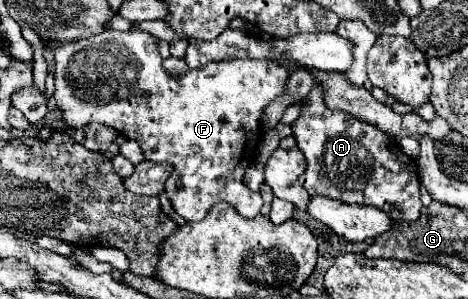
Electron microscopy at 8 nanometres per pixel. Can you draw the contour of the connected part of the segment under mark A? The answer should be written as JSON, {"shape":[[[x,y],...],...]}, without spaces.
{"shape":[[[317,85],[311,90],[313,101],[306,98],[307,105],[302,108],[301,115],[293,125],[293,135],[297,139],[297,147],[303,151],[307,159],[307,169],[299,177],[299,183],[307,189],[309,195],[323,195],[329,199],[337,199],[341,203],[359,203],[373,205],[385,211],[393,221],[417,221],[421,217],[421,199],[419,199],[419,175],[417,163],[411,157],[405,157],[401,147],[393,137],[387,137],[381,129],[367,125],[355,117],[347,117],[347,113],[337,113],[327,109],[323,101],[323,89]]]}

